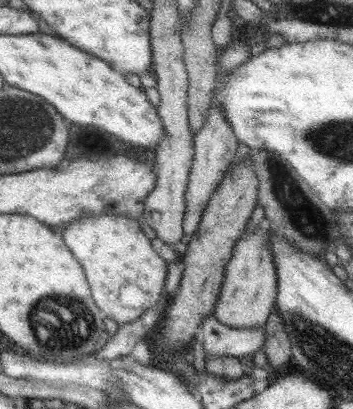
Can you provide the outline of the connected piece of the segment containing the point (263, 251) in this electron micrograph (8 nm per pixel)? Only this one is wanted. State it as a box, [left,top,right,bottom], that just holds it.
[211,225,276,328]

